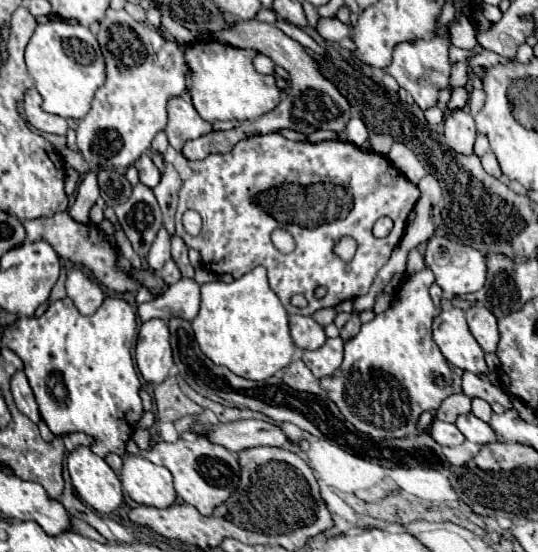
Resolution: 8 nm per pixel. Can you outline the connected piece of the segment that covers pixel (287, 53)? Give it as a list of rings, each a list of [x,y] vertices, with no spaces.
[[[233,20],[233,26],[229,30],[221,30],[217,34],[213,34],[215,40],[219,40],[221,44],[231,44],[237,48],[253,48],[265,56],[269,56],[277,66],[283,66],[289,72],[289,80],[291,80],[291,88],[289,94],[279,102],[279,106],[275,110],[271,110],[269,114],[261,116],[259,120],[253,122],[243,122],[239,128],[227,130],[227,132],[209,132],[197,140],[189,140],[183,146],[183,156],[187,160],[199,160],[205,158],[209,154],[223,154],[229,152],[239,140],[249,138],[253,134],[269,134],[269,132],[279,132],[281,128],[291,128],[291,130],[299,130],[303,134],[309,134],[317,128],[323,130],[335,130],[341,132],[345,128],[345,122],[349,120],[349,102],[339,94],[339,90],[325,80],[319,74],[317,62],[305,52],[305,48],[291,40],[289,36],[285,36],[279,28],[275,28],[273,24],[265,24],[259,20]]]

